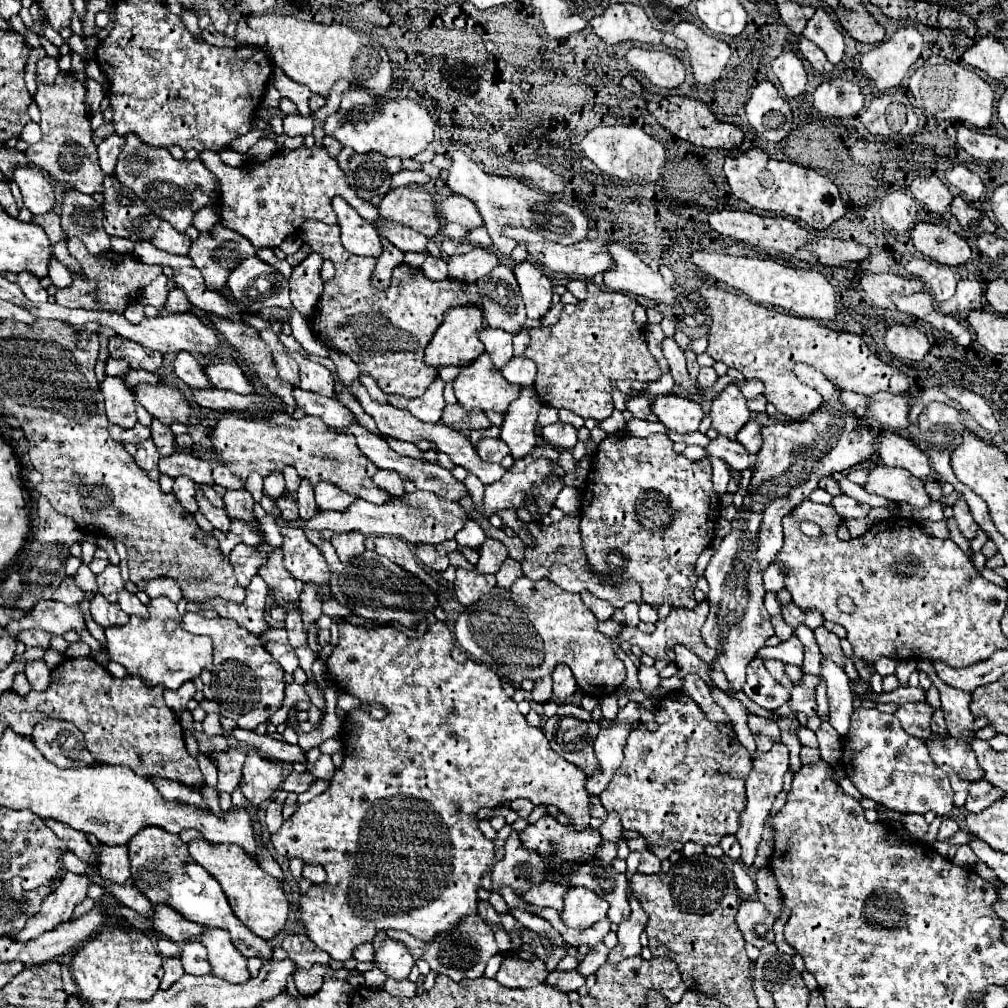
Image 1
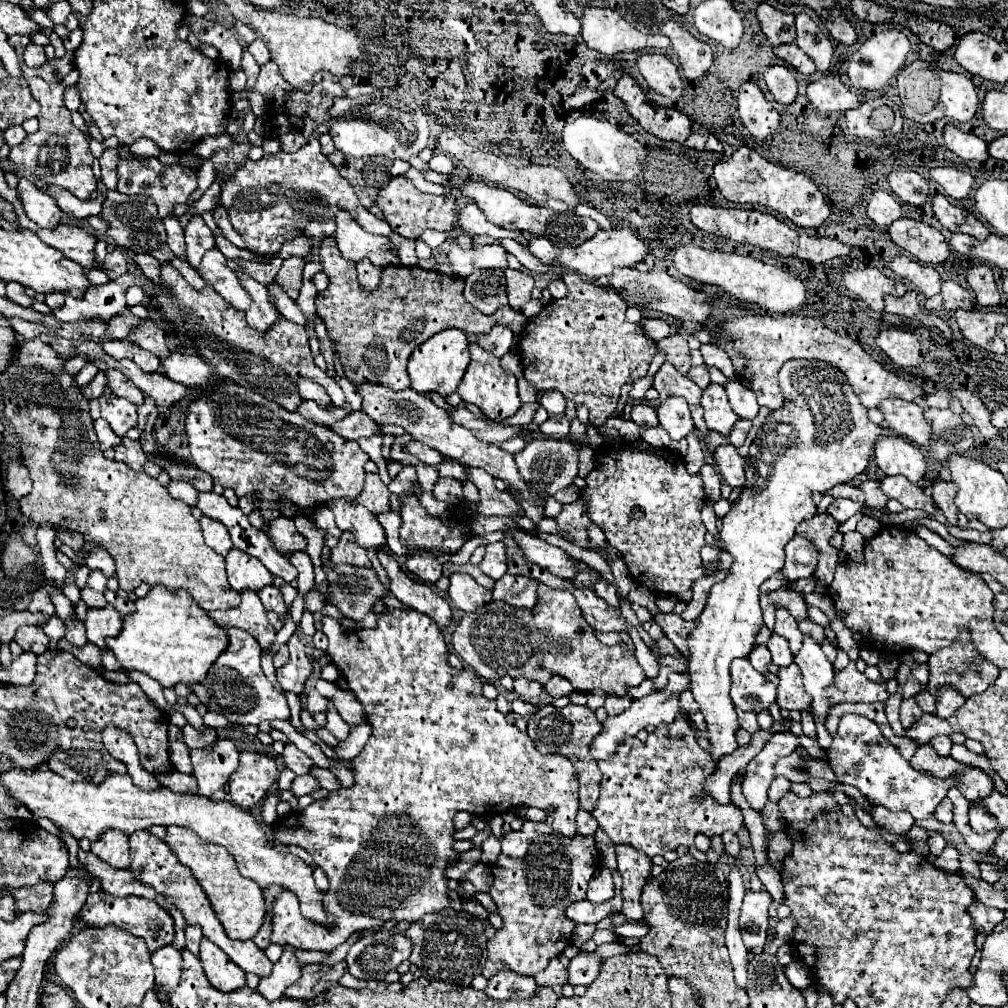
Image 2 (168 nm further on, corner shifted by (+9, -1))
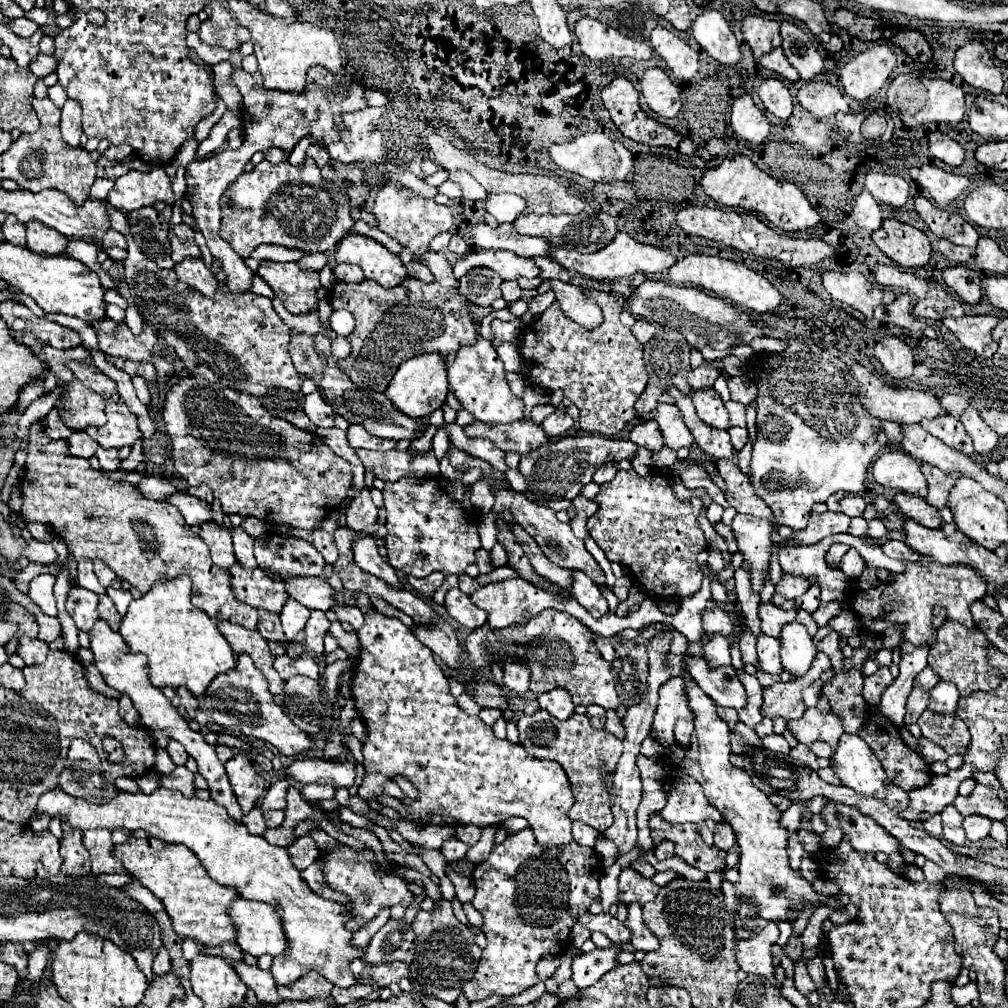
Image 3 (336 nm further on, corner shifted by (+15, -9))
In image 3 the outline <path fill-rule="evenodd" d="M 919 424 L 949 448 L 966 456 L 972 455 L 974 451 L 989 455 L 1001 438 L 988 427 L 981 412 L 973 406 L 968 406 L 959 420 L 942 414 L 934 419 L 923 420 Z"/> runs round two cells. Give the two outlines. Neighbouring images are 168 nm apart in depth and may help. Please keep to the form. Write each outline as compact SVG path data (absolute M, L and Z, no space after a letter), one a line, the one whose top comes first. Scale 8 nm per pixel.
M968 406L960 416L959 421L962 422L966 433L973 440L976 452L989 455L997 446L1001 436L988 427L988 424L982 419L981 412L977 411L975 407Z
M942 414L934 419L923 420L919 424L949 448L966 456L974 453L973 440L966 433L964 425L951 415Z

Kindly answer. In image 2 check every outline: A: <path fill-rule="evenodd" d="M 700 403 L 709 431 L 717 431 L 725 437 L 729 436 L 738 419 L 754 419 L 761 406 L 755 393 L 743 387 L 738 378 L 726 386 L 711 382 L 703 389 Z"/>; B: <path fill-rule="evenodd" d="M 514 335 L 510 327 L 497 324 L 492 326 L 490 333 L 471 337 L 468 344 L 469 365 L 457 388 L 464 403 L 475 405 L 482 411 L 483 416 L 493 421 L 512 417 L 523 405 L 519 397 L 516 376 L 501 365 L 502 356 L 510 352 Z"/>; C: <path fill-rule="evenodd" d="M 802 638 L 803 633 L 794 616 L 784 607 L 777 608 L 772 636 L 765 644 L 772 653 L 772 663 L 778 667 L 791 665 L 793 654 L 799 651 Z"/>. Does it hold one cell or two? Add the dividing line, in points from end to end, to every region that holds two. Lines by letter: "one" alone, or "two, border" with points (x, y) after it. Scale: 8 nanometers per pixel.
A: two, border (724, 386), (723, 389), (729, 406), (740, 418)
B: two, border (471, 340), (486, 350), (500, 358)
C: two, border (772, 632), (780, 634), (785, 639), (792, 654)

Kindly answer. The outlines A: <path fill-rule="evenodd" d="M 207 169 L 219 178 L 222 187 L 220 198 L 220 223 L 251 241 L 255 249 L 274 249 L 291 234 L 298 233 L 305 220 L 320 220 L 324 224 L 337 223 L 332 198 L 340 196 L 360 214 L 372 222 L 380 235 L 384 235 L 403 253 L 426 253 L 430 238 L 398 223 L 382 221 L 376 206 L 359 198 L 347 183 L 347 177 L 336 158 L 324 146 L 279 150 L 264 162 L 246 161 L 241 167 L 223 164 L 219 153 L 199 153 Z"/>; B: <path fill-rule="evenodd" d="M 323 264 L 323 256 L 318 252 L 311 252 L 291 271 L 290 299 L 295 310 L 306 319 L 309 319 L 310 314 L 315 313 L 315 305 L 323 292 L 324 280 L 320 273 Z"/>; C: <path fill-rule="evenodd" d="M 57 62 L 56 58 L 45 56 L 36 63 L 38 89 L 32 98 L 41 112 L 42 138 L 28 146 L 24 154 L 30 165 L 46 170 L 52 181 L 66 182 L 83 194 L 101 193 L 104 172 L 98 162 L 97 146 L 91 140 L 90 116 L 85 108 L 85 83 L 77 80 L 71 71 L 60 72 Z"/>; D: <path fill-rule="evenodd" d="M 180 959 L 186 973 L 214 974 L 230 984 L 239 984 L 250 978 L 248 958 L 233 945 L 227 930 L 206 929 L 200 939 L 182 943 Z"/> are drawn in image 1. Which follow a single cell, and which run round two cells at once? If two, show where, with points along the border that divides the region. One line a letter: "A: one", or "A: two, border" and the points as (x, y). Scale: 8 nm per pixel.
A: one
B: one
C: two, border (60, 72), (52, 85), (38, 82)
D: two, border (200, 939), (199, 941), (206, 952), (210, 972)

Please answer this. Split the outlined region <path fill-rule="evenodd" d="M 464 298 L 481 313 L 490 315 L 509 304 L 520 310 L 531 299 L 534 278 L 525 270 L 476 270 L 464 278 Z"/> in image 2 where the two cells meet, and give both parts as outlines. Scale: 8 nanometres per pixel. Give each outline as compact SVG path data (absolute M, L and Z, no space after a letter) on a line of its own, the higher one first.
M476 270L464 278L464 298L481 313L490 315L508 304L504 270Z
M506 268L504 273L509 307L518 311L532 299L531 293L535 287L534 278L525 270Z

